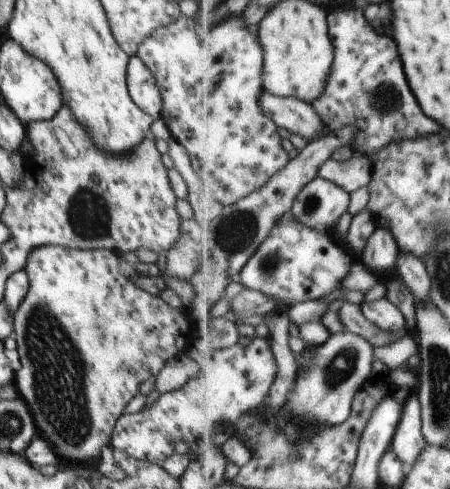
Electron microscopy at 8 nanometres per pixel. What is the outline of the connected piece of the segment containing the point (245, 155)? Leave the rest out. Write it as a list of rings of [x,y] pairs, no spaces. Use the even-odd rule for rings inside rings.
[[[187,10],[172,24],[157,28],[150,36],[147,36],[140,43],[135,55],[138,56],[146,65],[146,68],[150,70],[152,76],[154,76],[154,80],[160,87],[163,98],[161,117],[171,132],[172,141],[182,159],[182,165],[190,175],[195,186],[211,186],[211,193],[227,207],[244,200],[244,198],[249,197],[252,193],[256,193],[257,190],[260,190],[272,177],[276,176],[282,169],[285,169],[286,166],[289,165],[291,161],[290,154],[286,152],[286,148],[284,148],[284,144],[282,144],[282,136],[280,136],[280,130],[278,130],[280,126],[273,118],[270,118],[270,115],[265,113],[264,107],[261,105],[261,102],[264,101],[265,92],[265,48],[261,43],[260,37],[256,37],[250,32],[250,28],[246,26],[244,20],[241,20],[241,17],[230,19],[222,25],[214,27],[212,24],[204,25],[203,20],[194,18],[193,15],[190,15],[189,10]]]

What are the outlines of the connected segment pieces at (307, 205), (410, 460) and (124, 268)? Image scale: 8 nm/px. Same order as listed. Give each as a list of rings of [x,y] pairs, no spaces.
[[[315,178],[296,199],[292,217],[306,226],[334,230],[350,208],[350,192],[327,178]]]
[[[416,391],[408,399],[392,449],[398,453],[407,467],[411,468],[428,445],[423,431],[423,404]]]
[[[44,245],[31,252],[23,268],[29,280],[29,289],[13,314],[14,337],[17,340],[17,351],[22,364],[22,368],[15,373],[14,385],[18,396],[31,410],[35,426],[38,428],[38,435],[41,435],[51,444],[59,458],[77,460],[78,462],[98,458],[102,448],[110,445],[116,421],[123,415],[125,406],[134,396],[139,394],[140,384],[152,376],[156,377],[160,368],[173,356],[185,352],[187,348],[193,349],[191,342],[197,317],[192,316],[184,309],[175,309],[166,304],[161,295],[150,294],[138,285],[134,288],[133,277],[139,273],[136,272],[135,265],[125,261],[121,254],[105,248],[90,250],[71,249],[60,245]]]

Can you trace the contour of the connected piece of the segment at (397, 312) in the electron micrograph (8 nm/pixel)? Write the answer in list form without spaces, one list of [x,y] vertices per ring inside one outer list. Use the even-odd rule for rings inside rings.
[[[387,298],[379,301],[363,301],[361,307],[364,314],[383,329],[399,331],[408,326],[408,318],[404,316],[404,312]]]

